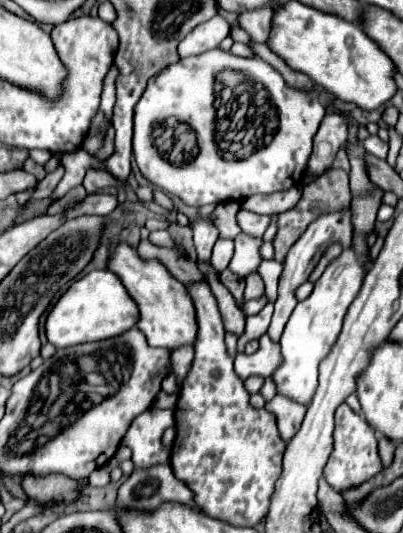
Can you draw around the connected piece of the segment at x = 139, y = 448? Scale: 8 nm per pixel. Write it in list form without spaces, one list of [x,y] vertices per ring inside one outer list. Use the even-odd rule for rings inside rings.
[[[155,406],[141,412],[129,424],[123,444],[133,450],[135,468],[149,468],[153,464],[169,464],[169,448],[161,444],[163,430],[175,426],[173,410],[159,410]]]

